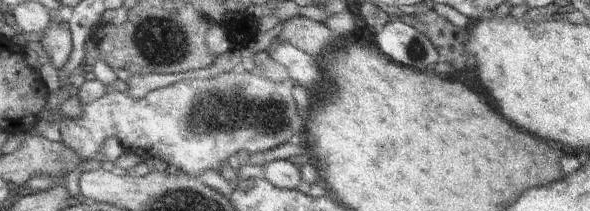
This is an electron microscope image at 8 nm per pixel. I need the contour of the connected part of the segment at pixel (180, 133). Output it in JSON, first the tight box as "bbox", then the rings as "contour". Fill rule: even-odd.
{"bbox":[58,68,298,178],"contour":[[[238,68],[234,72],[222,72],[214,78],[178,80],[168,87],[149,92],[144,98],[132,98],[128,92],[109,90],[94,102],[81,102],[80,118],[62,120],[58,124],[61,143],[71,146],[78,158],[90,160],[103,148],[106,138],[116,138],[126,152],[144,159],[160,158],[168,164],[174,164],[179,172],[190,178],[199,178],[204,170],[218,171],[231,154],[264,152],[288,142],[295,133],[290,123],[298,112],[298,104],[292,94],[294,86],[293,80],[272,82],[258,76],[257,70],[247,72]]]}

